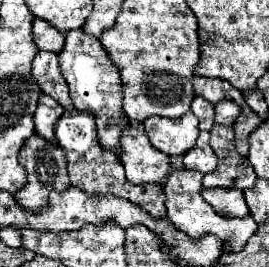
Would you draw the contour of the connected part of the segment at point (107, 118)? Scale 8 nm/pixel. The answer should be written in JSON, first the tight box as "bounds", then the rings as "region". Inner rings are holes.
{"bounds":[59,29,131,157],"region":[[[83,29],[67,31],[65,33],[65,47],[59,53],[59,67],[69,83],[71,101],[77,111],[91,111],[95,115],[97,123],[97,137],[99,145],[117,157],[121,155],[121,133],[131,125],[129,117],[123,111],[123,83],[121,83],[121,71],[111,61],[109,53],[103,49],[99,39],[91,39]]]}

